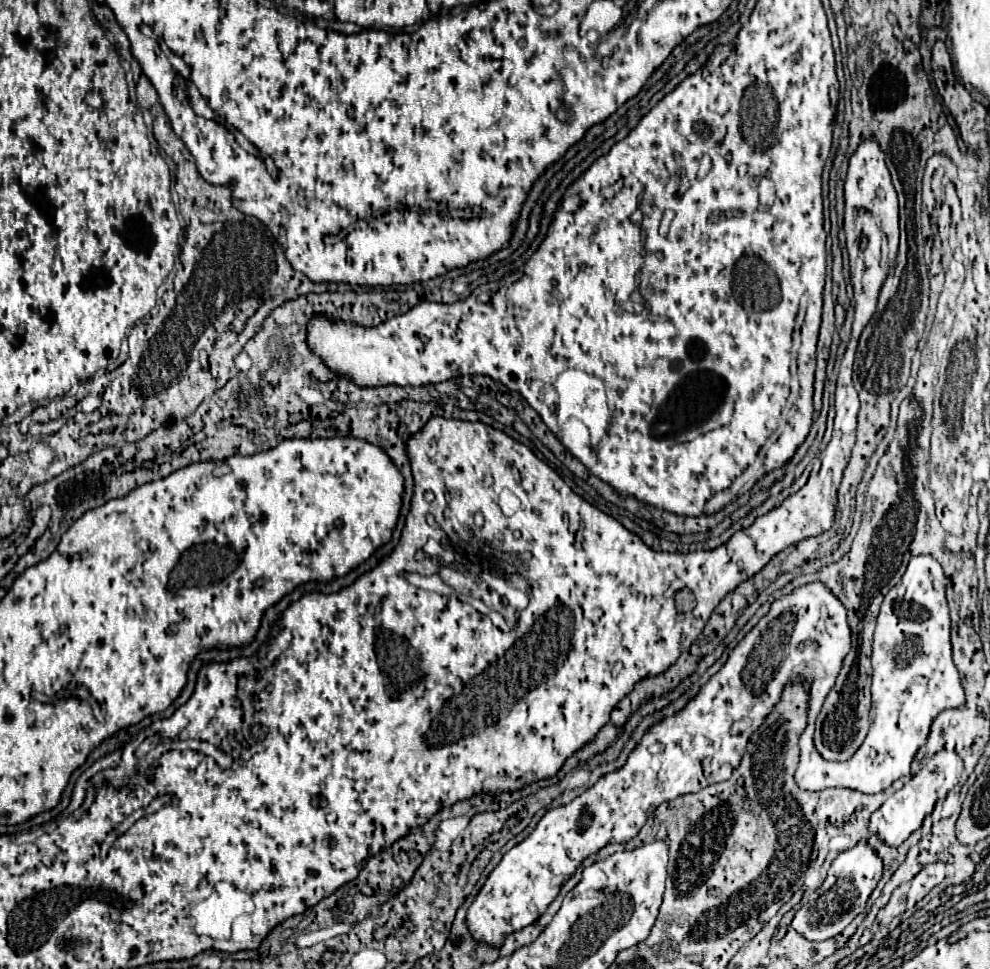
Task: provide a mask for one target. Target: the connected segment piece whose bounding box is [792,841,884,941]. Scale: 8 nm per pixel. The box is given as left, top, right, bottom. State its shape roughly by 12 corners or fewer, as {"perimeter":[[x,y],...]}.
{"perimeter":[[868,841],[840,853],[792,927],[836,937],[882,879]]}

